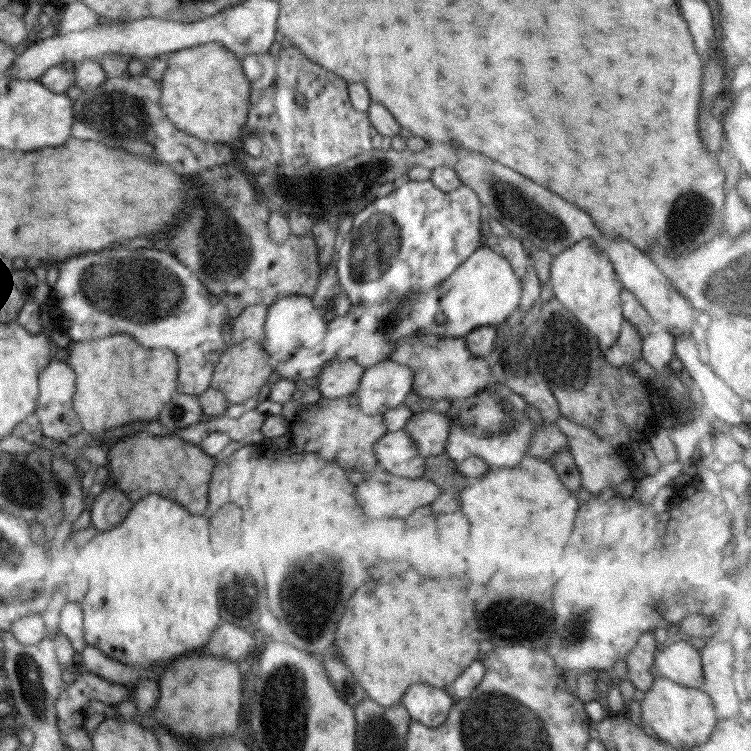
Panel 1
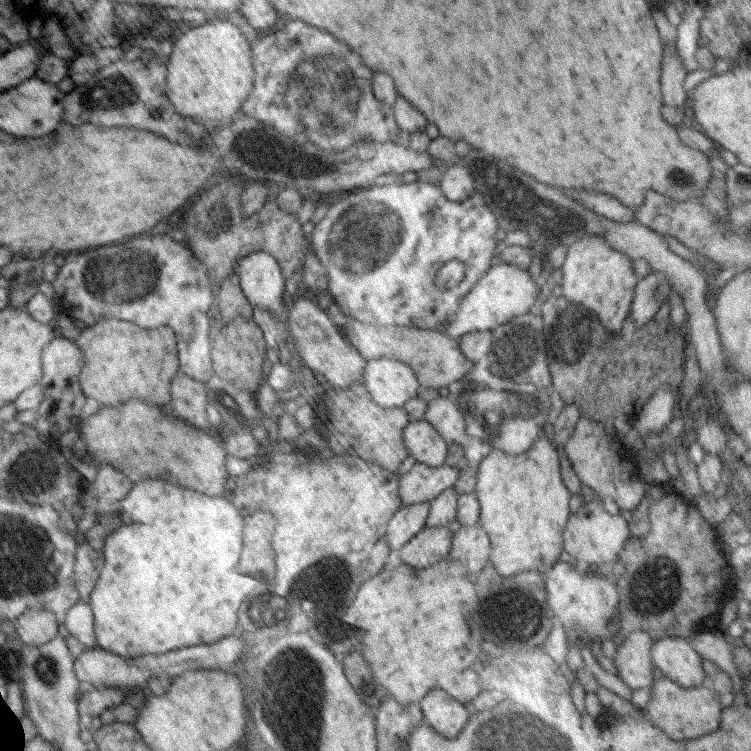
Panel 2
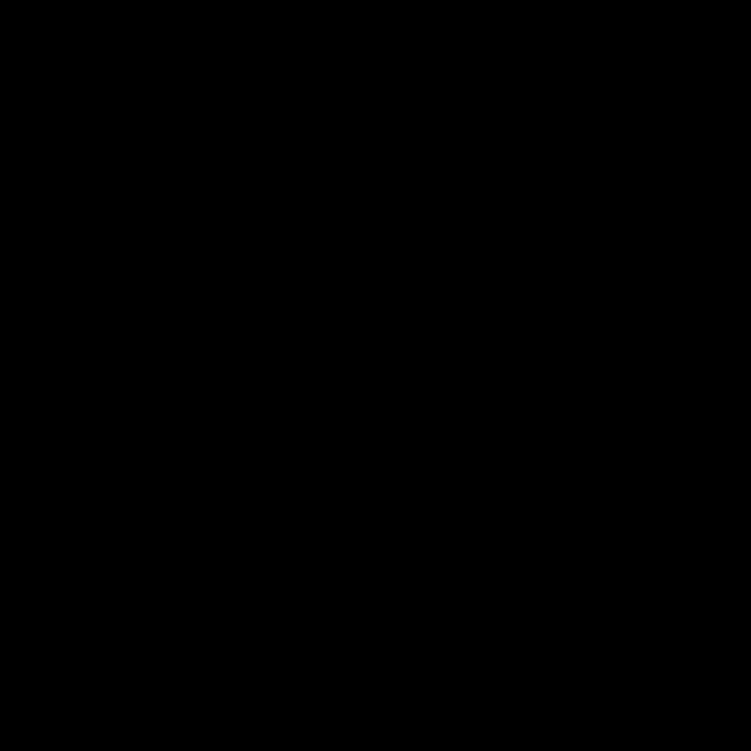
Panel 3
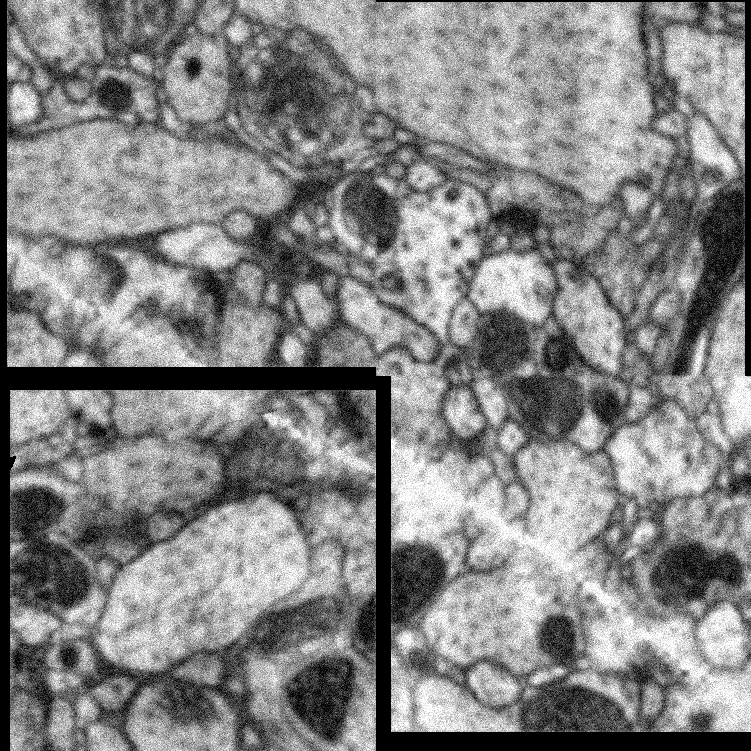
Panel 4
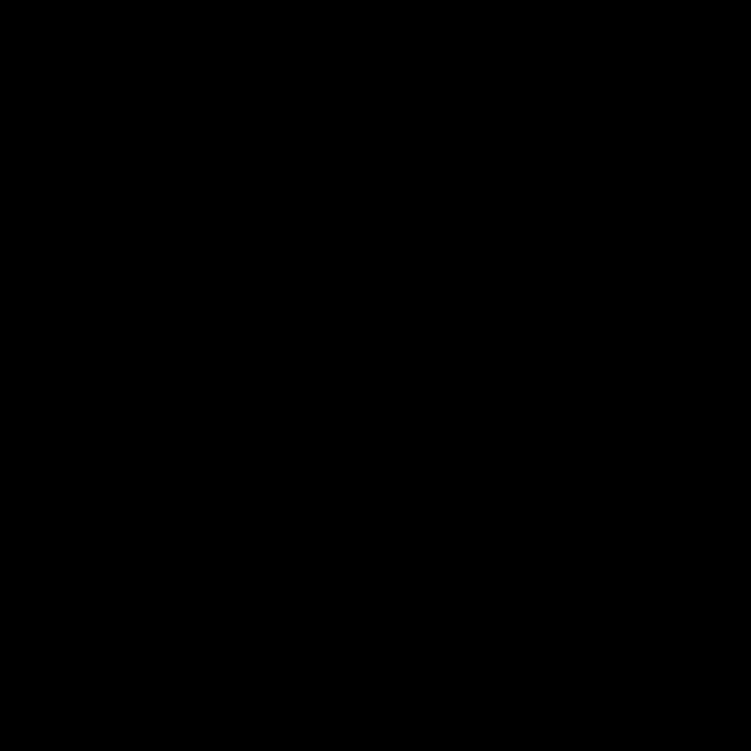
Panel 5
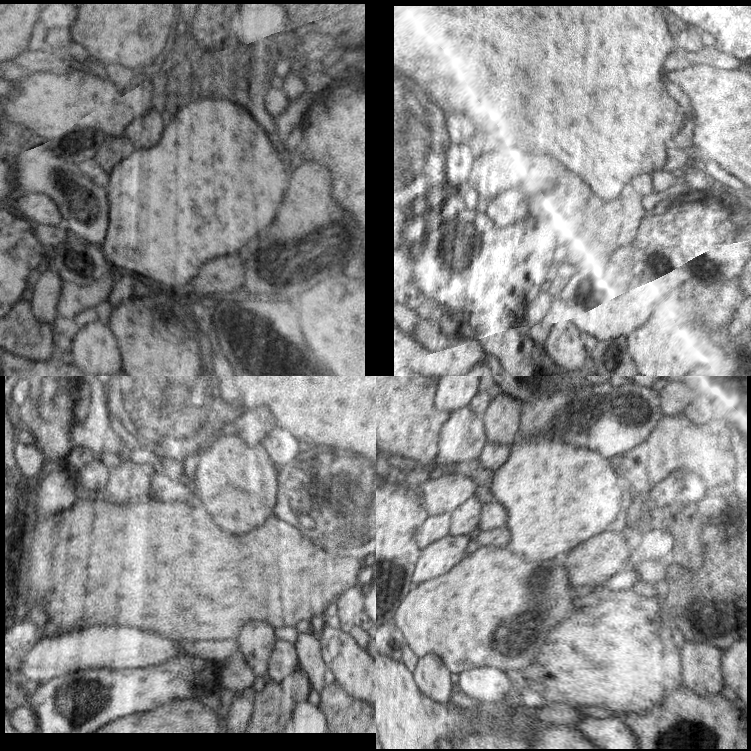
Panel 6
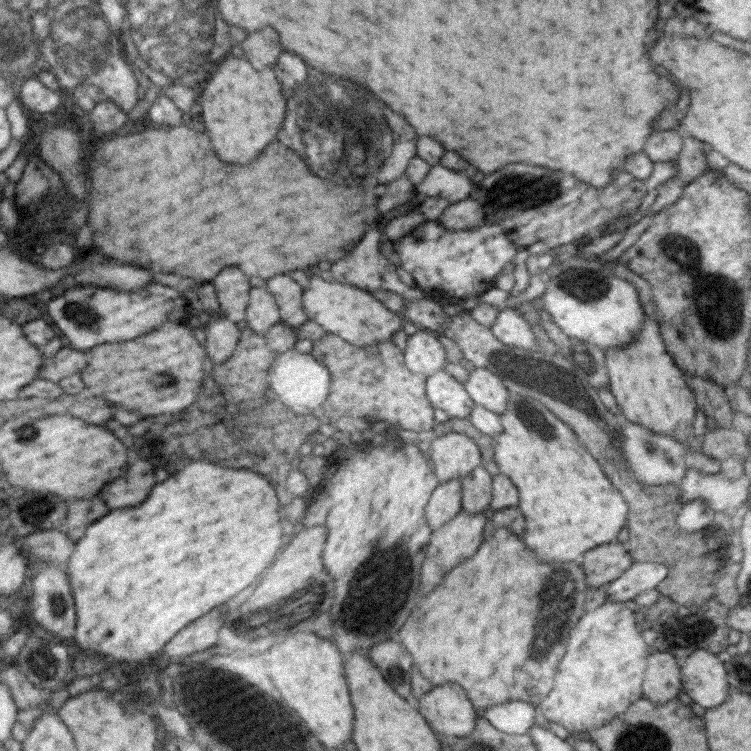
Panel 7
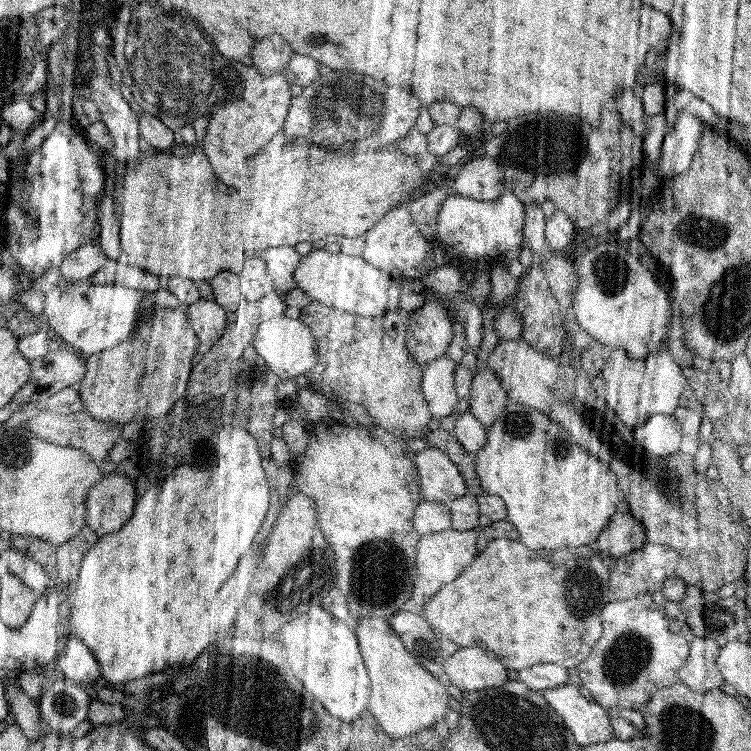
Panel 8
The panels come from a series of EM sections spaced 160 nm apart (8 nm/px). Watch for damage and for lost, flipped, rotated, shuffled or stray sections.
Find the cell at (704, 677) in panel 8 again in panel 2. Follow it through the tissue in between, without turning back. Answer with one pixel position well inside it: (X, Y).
(634, 663)

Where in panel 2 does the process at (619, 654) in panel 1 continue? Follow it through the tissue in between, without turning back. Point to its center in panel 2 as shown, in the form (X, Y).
(581, 603)

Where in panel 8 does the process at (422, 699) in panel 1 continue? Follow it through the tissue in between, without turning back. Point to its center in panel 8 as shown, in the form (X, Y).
(473, 669)

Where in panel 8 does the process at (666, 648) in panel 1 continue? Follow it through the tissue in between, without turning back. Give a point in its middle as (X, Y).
(743, 666)

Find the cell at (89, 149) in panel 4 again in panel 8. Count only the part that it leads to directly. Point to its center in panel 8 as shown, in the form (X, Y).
(176, 218)

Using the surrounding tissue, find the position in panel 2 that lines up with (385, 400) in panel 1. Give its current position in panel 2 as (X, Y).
(394, 396)

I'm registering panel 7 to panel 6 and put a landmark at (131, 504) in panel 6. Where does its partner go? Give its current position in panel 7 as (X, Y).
(144, 133)

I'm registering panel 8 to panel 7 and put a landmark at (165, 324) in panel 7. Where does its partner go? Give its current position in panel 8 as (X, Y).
(163, 328)

